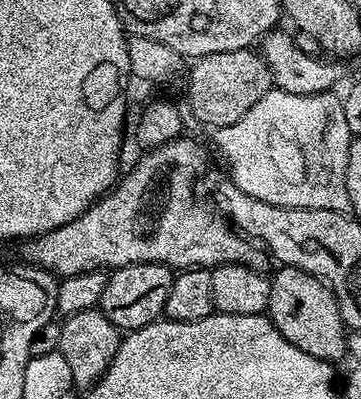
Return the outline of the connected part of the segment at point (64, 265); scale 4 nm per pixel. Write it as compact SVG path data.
M180 137L160 147L150 148L136 161L135 168L124 179L122 176L114 189L92 203L84 215L77 216L73 222L61 225L47 235L20 242L19 255L23 258L20 260L32 267L50 271L56 277L138 263L164 263L172 269L214 269L223 263L266 268L268 256L258 246L252 245L242 234L237 233L236 228L226 218L206 219L202 209L195 204L195 195L191 190L194 189L199 174L207 167L207 151L197 140L187 138Z

